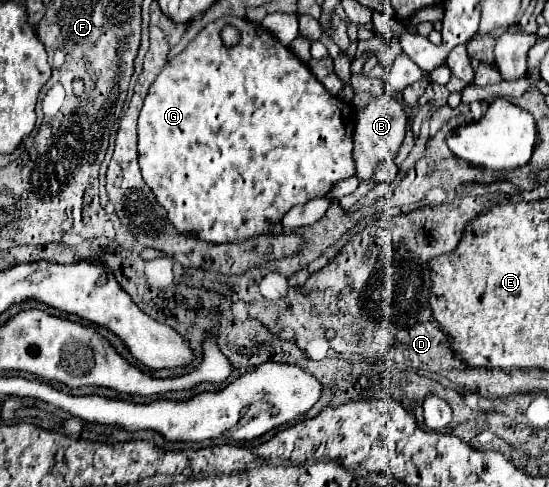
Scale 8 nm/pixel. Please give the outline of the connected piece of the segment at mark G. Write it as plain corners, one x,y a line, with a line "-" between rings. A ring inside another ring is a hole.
233,16
222,17
216,22
206,26
199,34
178,54
174,56
166,68
156,76
156,80
150,86
150,92
144,100
144,106
140,110
138,118
138,164
144,182
154,192
156,200
162,208
168,212
168,220
180,234
188,234
192,238
200,238
206,242
244,242
252,238
252,234
270,234
272,226
284,218
284,214
296,206
306,204
312,198
326,196
330,188
356,174
356,162
352,158
352,146
354,146
354,126
356,126
356,112
348,104
344,106
342,100
338,100
334,94
330,94
312,74
308,64
304,64
290,46
284,46
270,30
262,30
260,26
246,22
246,18
-
226,24
235,26
241,33
240,44
228,48
224,46
220,33

